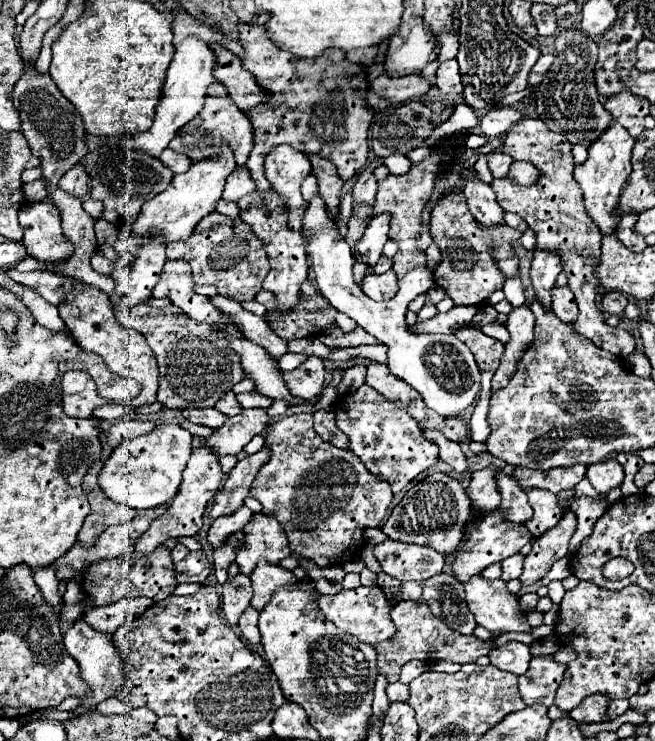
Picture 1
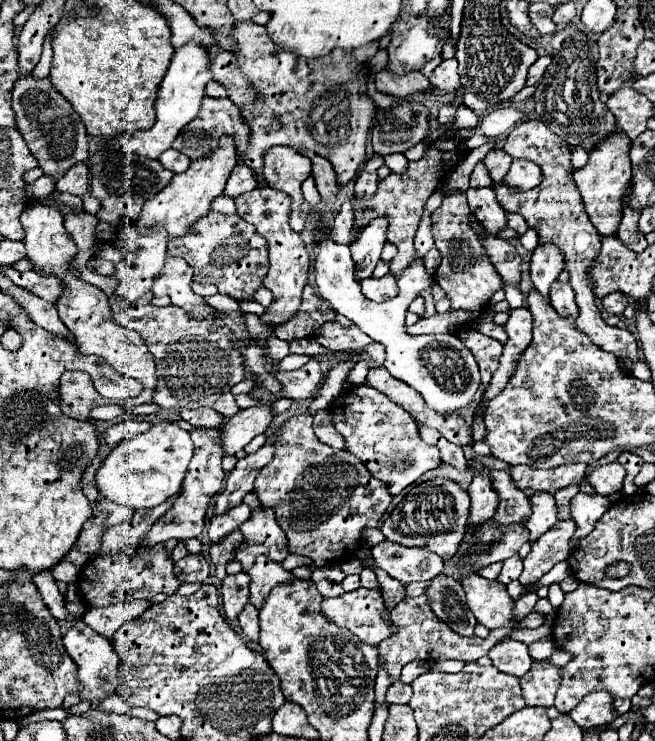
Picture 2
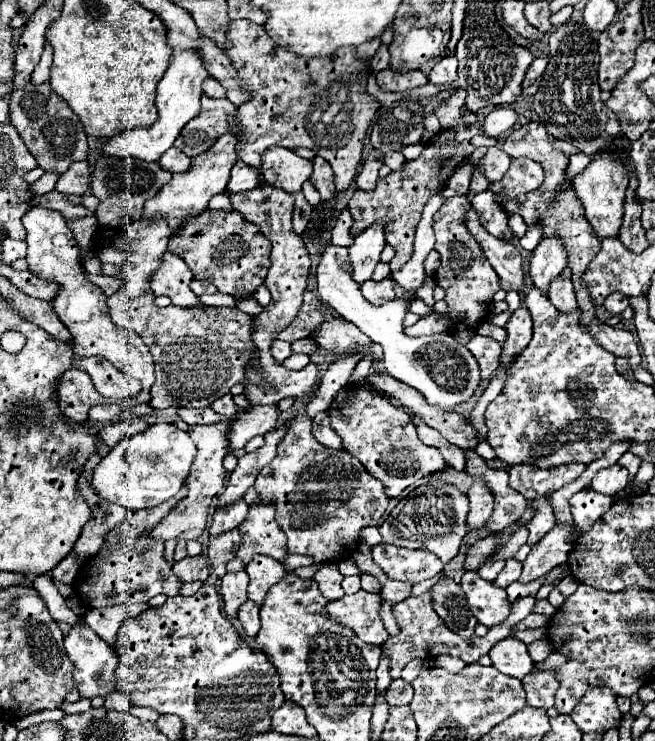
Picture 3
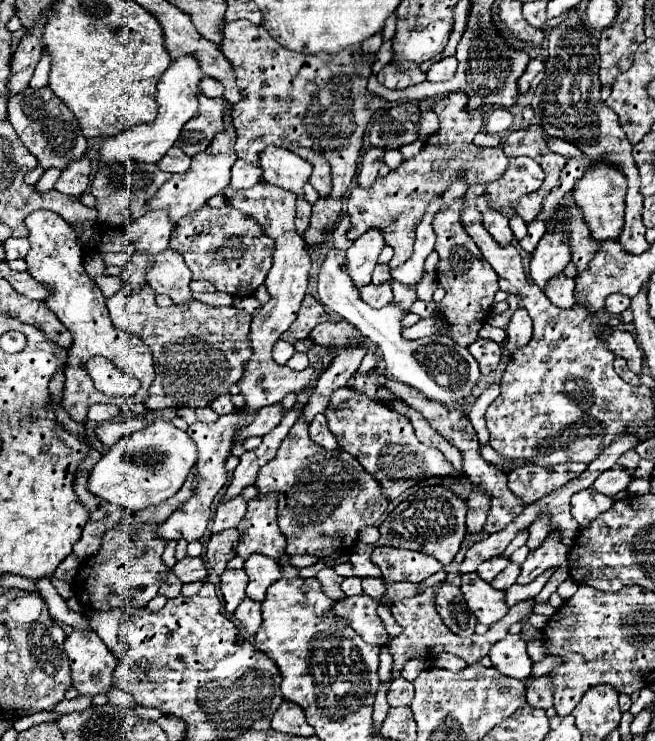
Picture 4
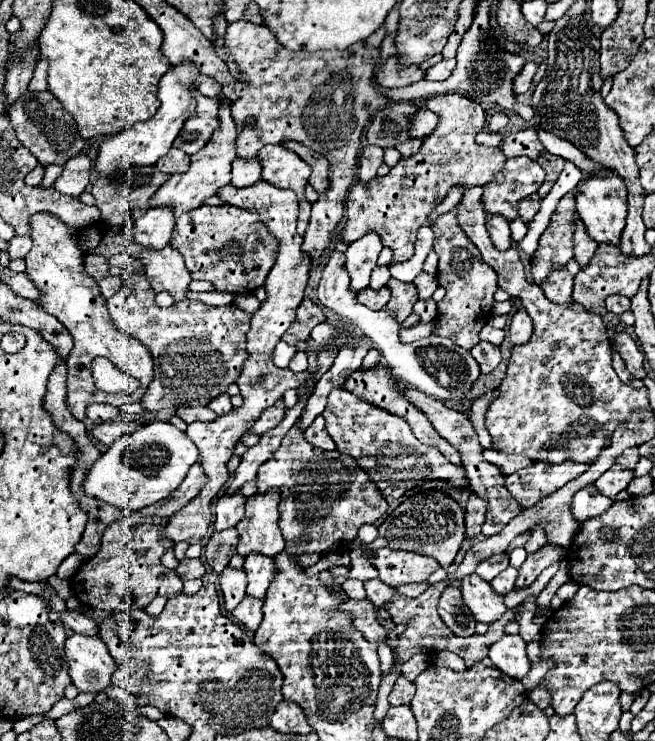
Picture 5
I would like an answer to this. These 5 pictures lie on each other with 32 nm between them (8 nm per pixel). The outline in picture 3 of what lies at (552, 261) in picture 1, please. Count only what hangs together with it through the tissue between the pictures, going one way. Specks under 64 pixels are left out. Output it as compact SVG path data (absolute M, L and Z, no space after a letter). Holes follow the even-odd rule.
M546 236L540 240L530 258L530 278L534 286L542 292L548 292L548 284L552 278L560 276L568 266L568 252L562 246L558 236Z

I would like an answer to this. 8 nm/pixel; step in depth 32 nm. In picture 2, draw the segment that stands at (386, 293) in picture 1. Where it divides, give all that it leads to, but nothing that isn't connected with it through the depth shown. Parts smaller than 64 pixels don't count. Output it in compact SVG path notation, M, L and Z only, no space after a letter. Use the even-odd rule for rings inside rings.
M386 274L384 278L368 278L362 280L362 294L372 302L386 302L398 294L394 274Z

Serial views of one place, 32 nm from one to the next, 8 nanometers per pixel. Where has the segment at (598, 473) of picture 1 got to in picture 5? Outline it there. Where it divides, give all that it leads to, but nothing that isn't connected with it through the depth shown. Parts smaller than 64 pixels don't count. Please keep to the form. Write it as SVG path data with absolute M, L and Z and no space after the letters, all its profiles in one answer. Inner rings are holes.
M610 468L594 482L594 486L600 490L600 494L614 498L618 492L626 490L632 478L634 478L634 472L628 468Z

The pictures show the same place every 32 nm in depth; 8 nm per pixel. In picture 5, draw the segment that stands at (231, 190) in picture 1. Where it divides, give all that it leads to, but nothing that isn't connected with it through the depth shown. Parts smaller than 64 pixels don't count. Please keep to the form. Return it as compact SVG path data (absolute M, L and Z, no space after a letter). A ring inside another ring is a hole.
M236 158L232 162L232 184L234 186L252 186L260 180L260 162L258 158Z

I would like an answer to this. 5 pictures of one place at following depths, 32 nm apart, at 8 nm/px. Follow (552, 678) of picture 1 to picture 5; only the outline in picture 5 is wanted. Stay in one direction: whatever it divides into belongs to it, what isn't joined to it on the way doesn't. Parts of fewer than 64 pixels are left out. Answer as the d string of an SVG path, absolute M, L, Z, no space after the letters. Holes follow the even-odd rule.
M542 684L536 686L532 692L528 692L528 698L530 698L534 704L538 704L540 710L544 710L546 706L550 706L550 694L548 694L548 690L546 690Z

